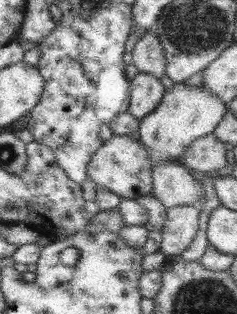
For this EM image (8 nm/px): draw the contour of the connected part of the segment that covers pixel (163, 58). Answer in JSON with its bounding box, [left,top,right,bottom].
[132,32,168,78]

